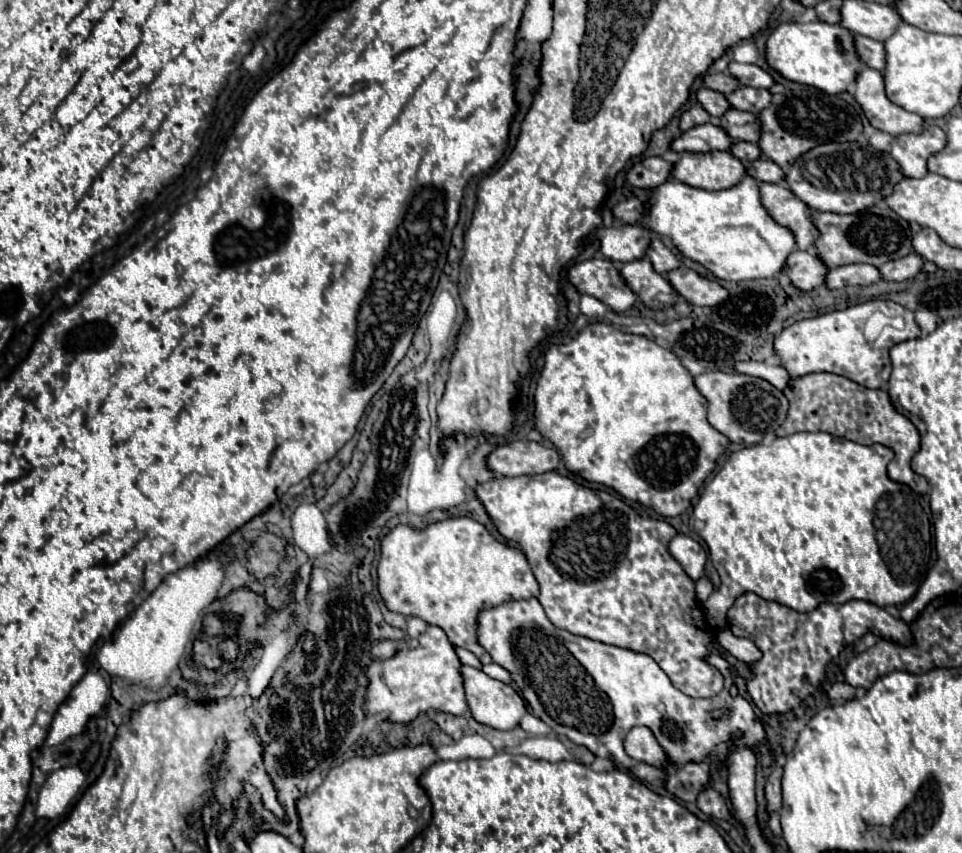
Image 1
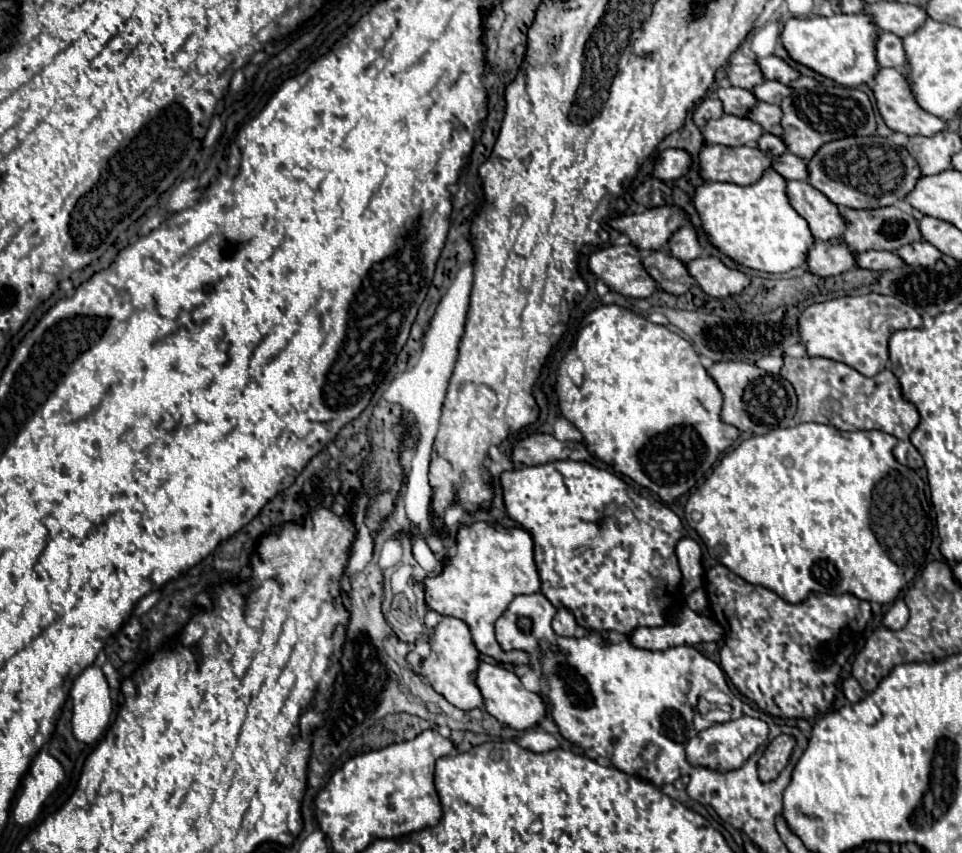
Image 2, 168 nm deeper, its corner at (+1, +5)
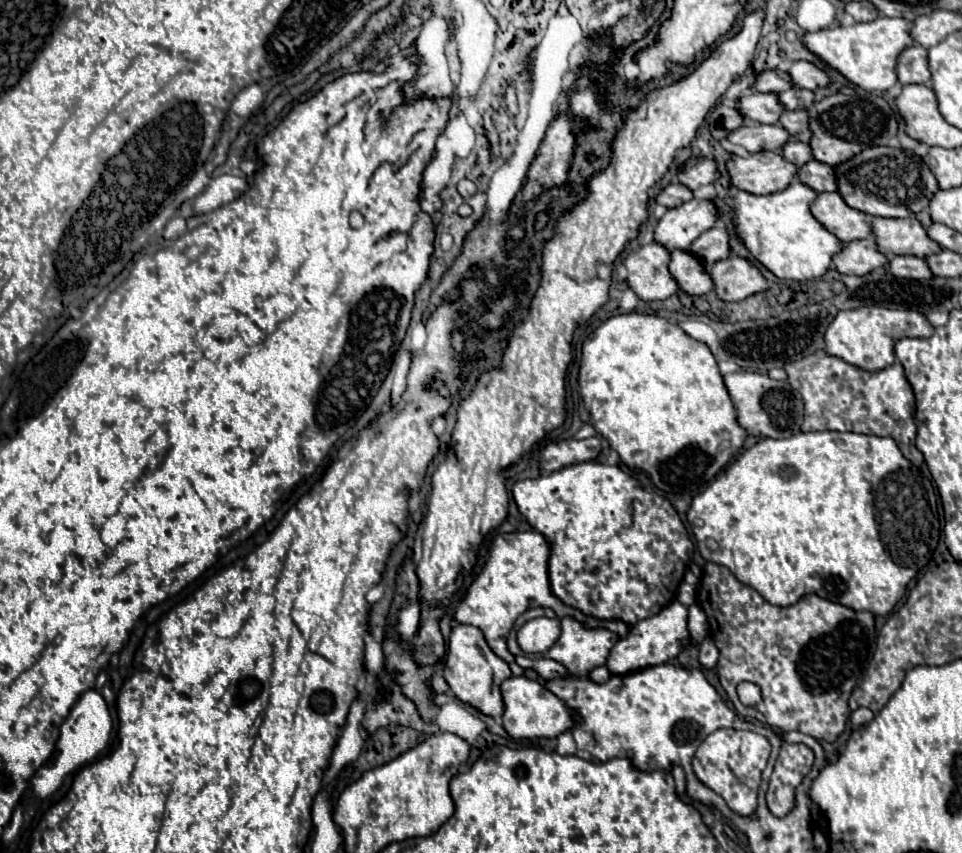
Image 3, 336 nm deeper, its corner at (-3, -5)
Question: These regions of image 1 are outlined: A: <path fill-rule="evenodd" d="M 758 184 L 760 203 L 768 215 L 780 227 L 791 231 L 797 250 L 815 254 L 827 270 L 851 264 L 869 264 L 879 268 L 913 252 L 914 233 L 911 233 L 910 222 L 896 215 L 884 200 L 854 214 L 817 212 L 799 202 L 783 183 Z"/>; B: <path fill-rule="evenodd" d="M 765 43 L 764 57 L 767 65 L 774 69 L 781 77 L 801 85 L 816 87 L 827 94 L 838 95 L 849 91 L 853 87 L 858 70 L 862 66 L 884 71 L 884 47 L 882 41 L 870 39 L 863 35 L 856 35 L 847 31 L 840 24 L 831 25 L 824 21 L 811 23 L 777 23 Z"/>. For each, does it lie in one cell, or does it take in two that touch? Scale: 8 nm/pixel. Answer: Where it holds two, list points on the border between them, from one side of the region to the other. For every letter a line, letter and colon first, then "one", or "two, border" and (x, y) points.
A: two, border (813, 211), (811, 213), (811, 221), (817, 234), (812, 242), (811, 252)
B: two, border (853, 33), (854, 48), (859, 60), (863, 64)

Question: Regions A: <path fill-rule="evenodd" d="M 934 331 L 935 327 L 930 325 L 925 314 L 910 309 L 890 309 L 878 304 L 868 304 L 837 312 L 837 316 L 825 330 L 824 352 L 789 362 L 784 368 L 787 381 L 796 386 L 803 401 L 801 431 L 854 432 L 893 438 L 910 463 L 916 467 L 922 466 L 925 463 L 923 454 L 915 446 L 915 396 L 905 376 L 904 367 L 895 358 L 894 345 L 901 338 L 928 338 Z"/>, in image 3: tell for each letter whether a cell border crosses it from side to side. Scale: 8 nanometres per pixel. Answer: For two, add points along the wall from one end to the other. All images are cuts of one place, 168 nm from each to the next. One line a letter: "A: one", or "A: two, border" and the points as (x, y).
A: two, border (824, 352), (873, 372), (879, 371), (896, 361)

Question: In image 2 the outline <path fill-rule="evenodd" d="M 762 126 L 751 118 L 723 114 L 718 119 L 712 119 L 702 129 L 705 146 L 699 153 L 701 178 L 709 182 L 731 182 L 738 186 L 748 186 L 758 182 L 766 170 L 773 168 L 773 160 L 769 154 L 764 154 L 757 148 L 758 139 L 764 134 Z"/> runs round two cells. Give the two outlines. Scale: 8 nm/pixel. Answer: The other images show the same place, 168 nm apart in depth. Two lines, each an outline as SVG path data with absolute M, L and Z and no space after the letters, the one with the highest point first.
M726 113L718 119L708 121L702 129L705 144L720 144L732 147L757 147L758 139L764 132L762 126L751 118Z
M705 144L699 156L704 181L731 182L738 186L758 182L775 162L769 154L751 146Z

